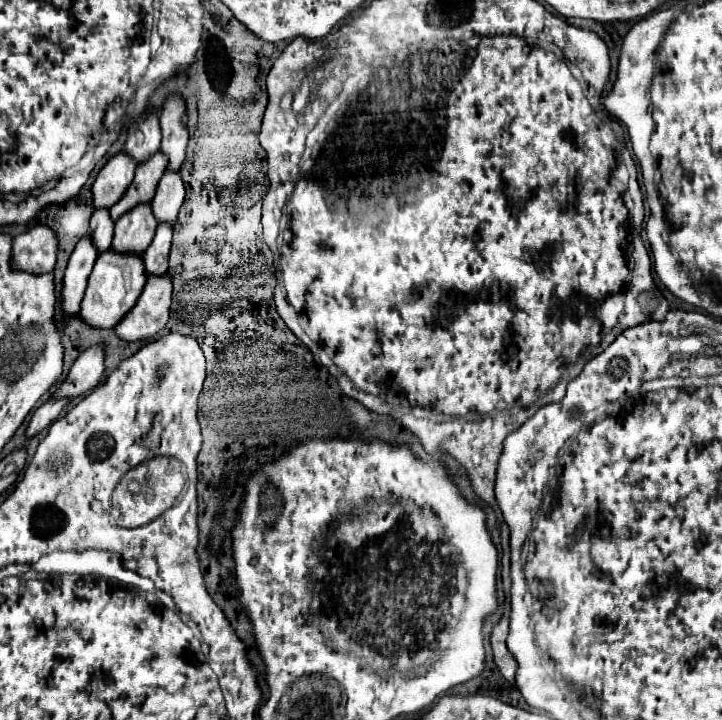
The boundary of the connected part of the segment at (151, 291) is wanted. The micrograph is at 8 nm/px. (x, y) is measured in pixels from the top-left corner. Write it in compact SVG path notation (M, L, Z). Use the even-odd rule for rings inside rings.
M149 275L135 307L115 325L123 341L143 341L157 335L169 321L171 275Z

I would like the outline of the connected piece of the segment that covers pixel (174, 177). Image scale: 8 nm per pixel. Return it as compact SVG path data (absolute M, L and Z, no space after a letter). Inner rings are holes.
M165 171L153 197L153 213L157 221L177 221L177 211L183 205L185 187L179 171Z

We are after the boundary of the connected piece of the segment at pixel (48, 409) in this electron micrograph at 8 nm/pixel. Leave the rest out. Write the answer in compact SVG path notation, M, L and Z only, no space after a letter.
M49 399L45 401L31 417L31 423L27 427L27 437L37 435L39 431L43 431L45 427L49 427L67 407L71 405L71 399Z

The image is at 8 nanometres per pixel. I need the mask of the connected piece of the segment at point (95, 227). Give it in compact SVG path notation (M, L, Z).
M99 207L93 211L93 217L91 217L91 237L93 237L93 243L97 245L97 251L103 251L105 247L111 245L111 239L113 239L113 229L115 229L115 223L109 215L109 209L107 207Z

